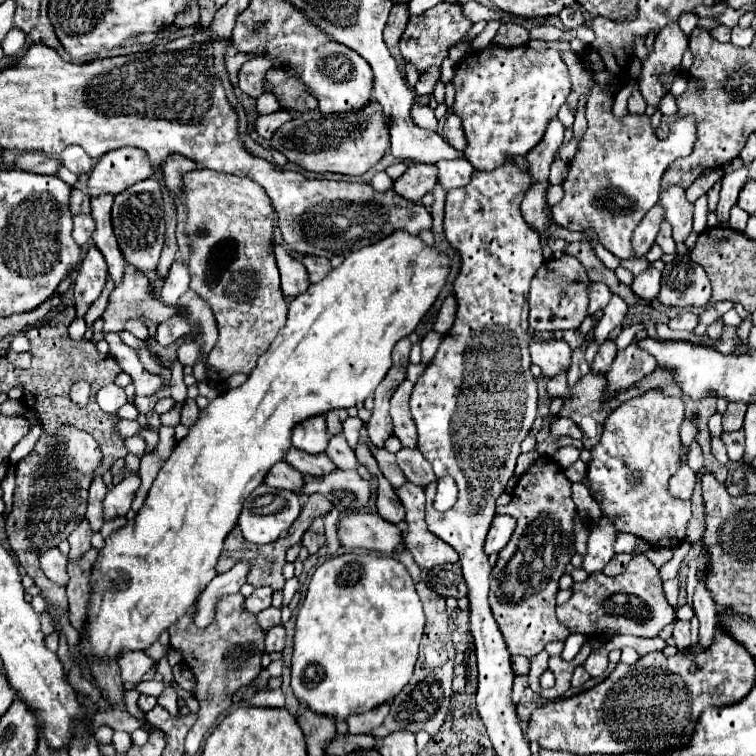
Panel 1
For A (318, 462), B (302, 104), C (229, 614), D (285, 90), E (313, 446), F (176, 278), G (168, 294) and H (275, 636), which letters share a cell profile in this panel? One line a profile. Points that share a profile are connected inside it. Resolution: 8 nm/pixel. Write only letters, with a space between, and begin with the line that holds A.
A
B D
C
E
F G
H

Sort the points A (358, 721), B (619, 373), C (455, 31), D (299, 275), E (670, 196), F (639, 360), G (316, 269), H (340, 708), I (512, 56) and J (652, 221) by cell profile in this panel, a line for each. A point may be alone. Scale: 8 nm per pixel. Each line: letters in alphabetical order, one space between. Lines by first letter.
A
B F
C
D
E
G
H
I
J

